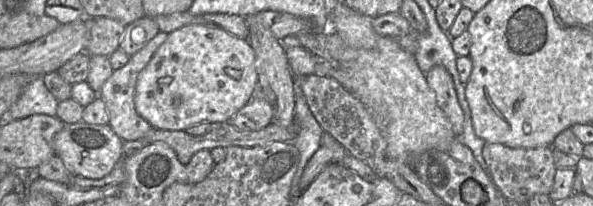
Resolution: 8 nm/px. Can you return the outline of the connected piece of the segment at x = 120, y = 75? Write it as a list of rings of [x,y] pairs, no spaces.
[[[160,31],[146,46],[130,56],[126,65],[114,70],[98,93],[98,96],[104,101],[108,112],[108,125],[123,141],[142,139],[153,128],[148,121],[137,113],[134,104],[134,92],[140,72],[148,64],[161,44],[166,41],[168,35],[169,33]]]

